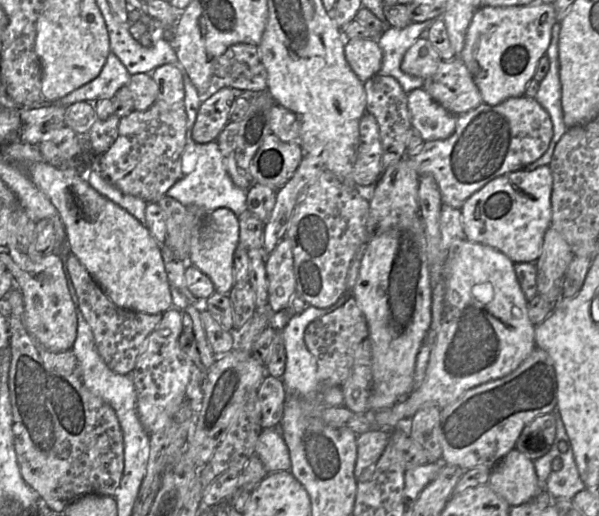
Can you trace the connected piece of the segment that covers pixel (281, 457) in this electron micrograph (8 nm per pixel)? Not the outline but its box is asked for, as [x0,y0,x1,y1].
[255,428,291,474]

